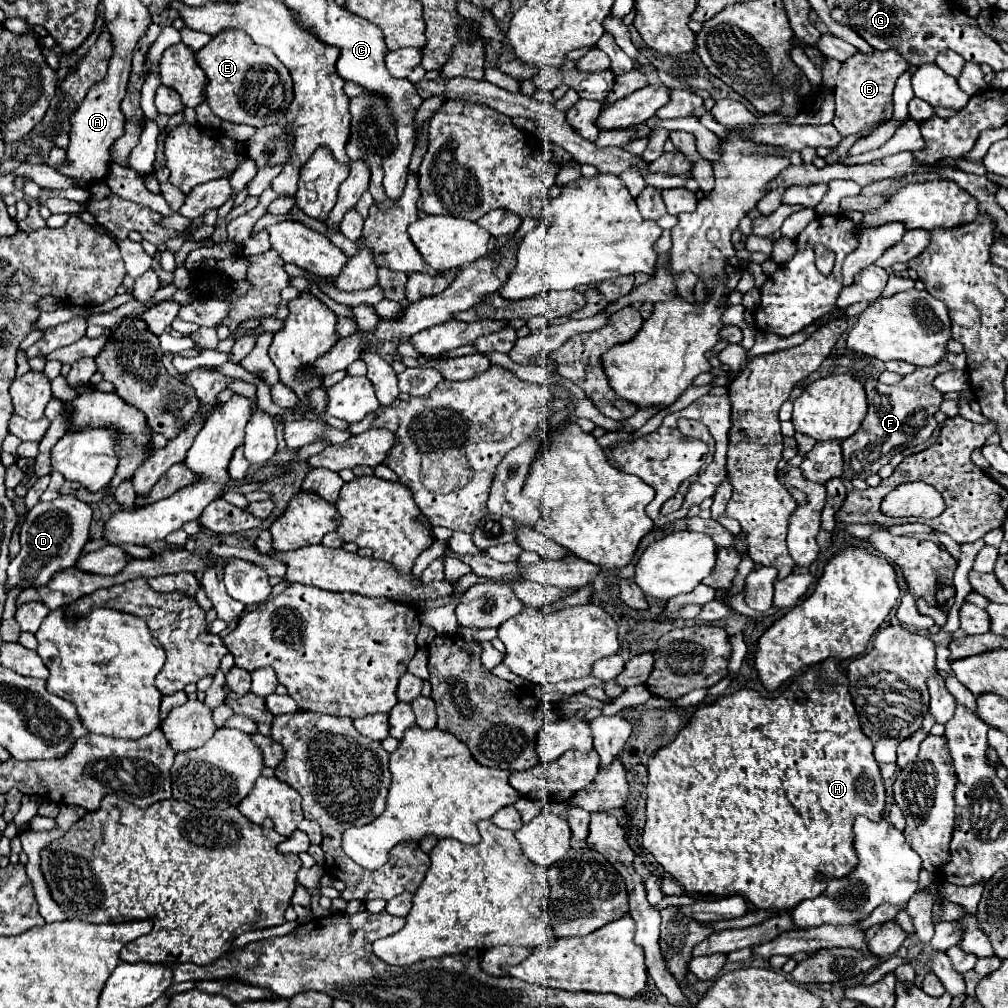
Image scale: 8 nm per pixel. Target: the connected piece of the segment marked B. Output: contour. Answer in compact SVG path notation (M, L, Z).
M885 50L885 52L873 52L871 56L865 54L855 54L847 62L843 62L839 74L837 74L837 86L835 86L835 118L833 126L839 130L839 134L849 136L855 132L865 132L873 122L879 120L889 120L891 118L891 94L895 88L895 82L901 72L909 68L907 60L895 52L895 50Z

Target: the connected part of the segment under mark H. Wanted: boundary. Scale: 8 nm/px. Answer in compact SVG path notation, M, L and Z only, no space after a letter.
M833 658L823 660L821 664L809 666L807 674L801 674L793 680L791 688L777 698L765 698L757 690L743 688L731 696L721 696L713 704L699 706L687 726L683 726L677 738L659 748L647 764L649 782L647 782L647 824L643 830L643 848L649 850L655 860L669 872L677 882L685 886L687 892L715 894L715 896L743 896L753 902L759 910L787 912L797 906L801 900L815 898L825 890L825 884L815 878L817 872L827 874L829 878L841 878L849 874L857 864L857 854L853 850L853 820L863 814L869 820L881 820L885 808L885 788L879 766L873 758L873 742L863 734L853 700L849 696L849 678L839 670Z

